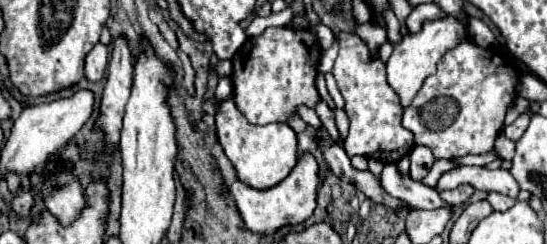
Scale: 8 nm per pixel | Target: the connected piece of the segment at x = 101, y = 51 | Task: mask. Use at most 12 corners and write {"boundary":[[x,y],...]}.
{"boundary":[[97,43],[85,57],[85,77],[101,81],[109,49]]}

